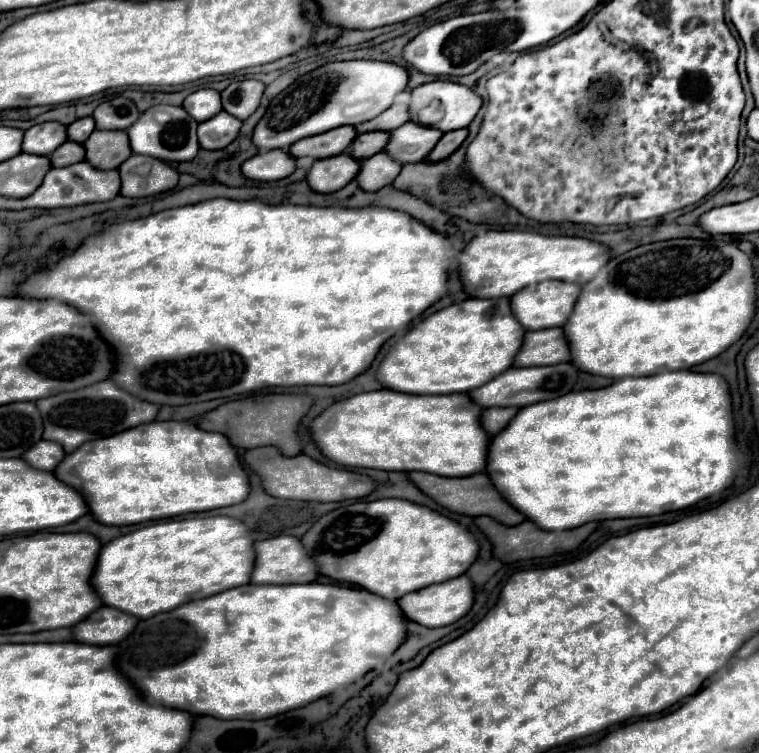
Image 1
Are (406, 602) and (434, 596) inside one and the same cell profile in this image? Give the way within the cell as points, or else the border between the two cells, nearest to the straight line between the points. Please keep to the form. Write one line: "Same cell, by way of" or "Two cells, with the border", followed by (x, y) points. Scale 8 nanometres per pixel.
Same cell, by way of (421, 604)

